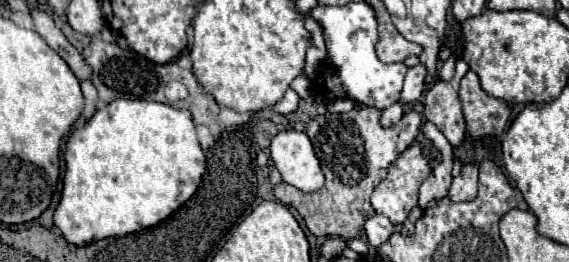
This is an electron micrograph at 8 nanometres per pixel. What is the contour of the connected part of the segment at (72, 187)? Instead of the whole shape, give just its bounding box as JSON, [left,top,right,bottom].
[53,100,205,246]

